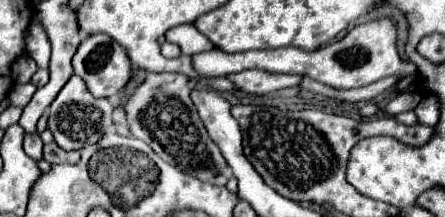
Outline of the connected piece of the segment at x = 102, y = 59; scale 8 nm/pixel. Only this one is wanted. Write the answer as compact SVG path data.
M104 33L90 35L80 43L80 47L72 59L72 67L74 67L74 73L84 79L84 83L88 85L88 89L94 97L112 97L112 95L120 93L122 87L128 83L130 71L132 71L132 63L128 59L124 47L114 43L114 39L110 39Z

